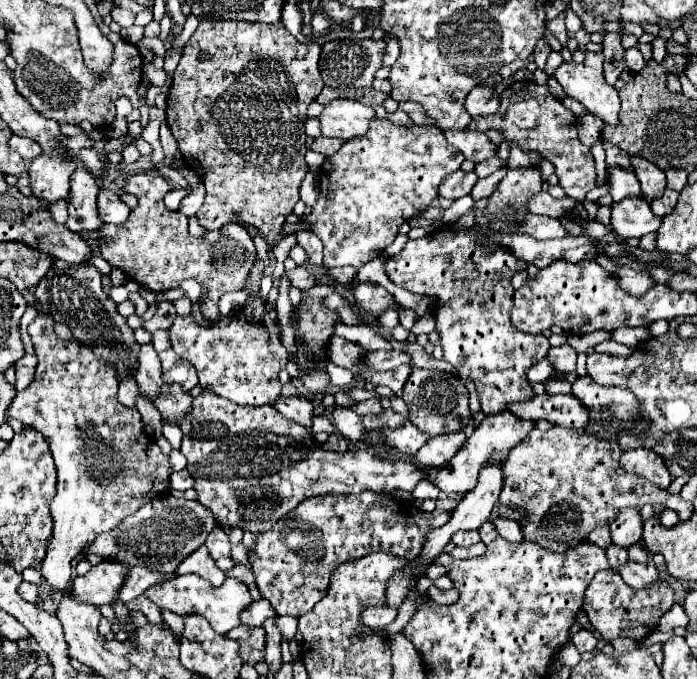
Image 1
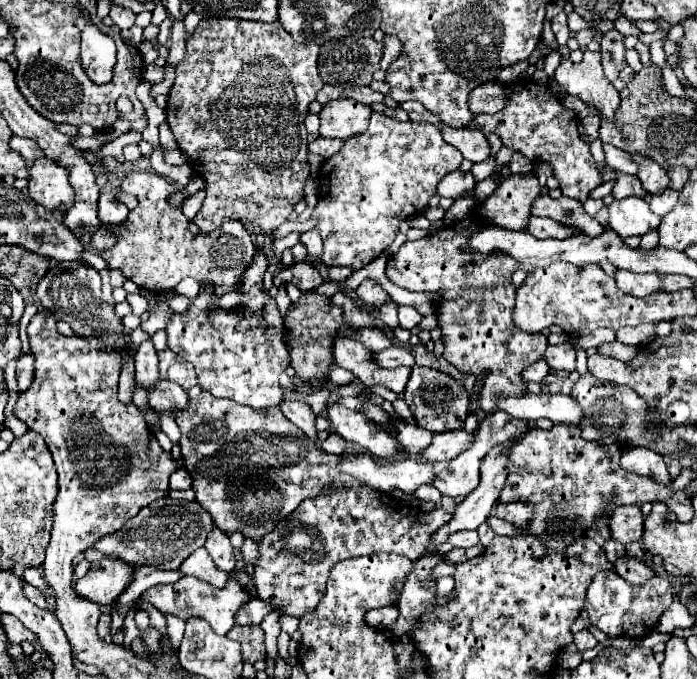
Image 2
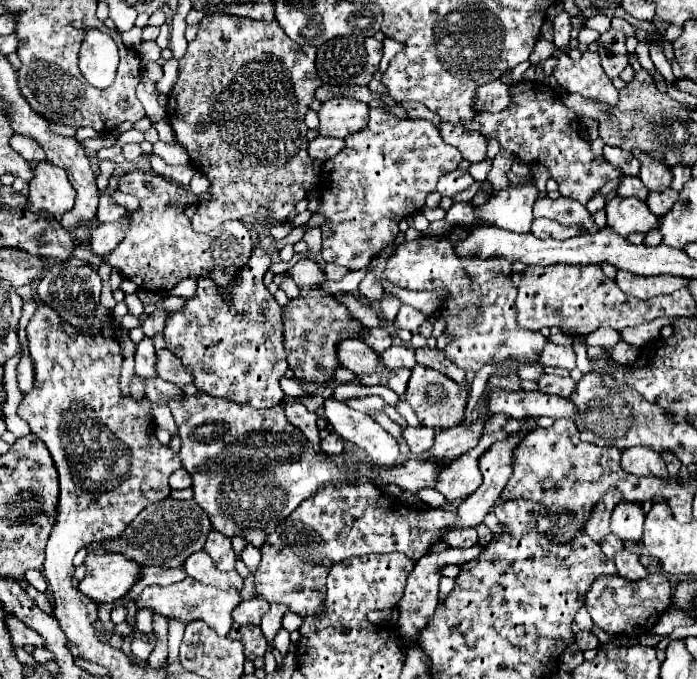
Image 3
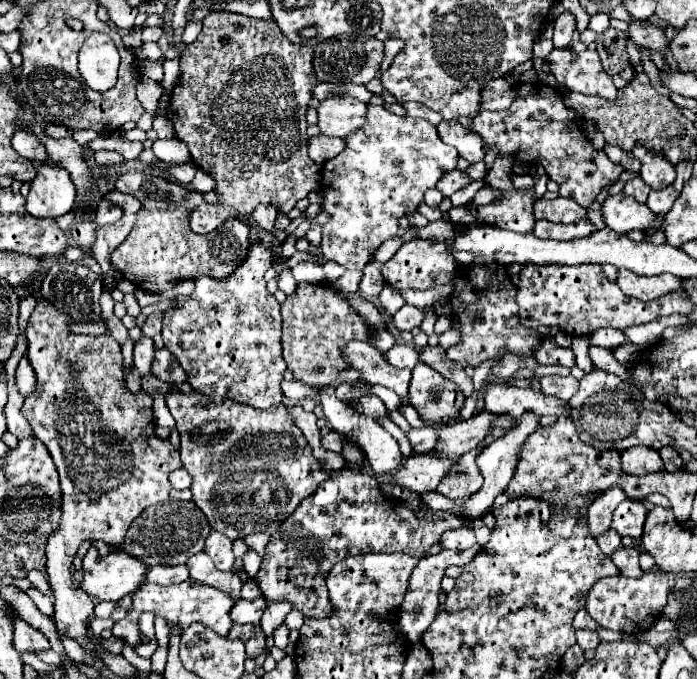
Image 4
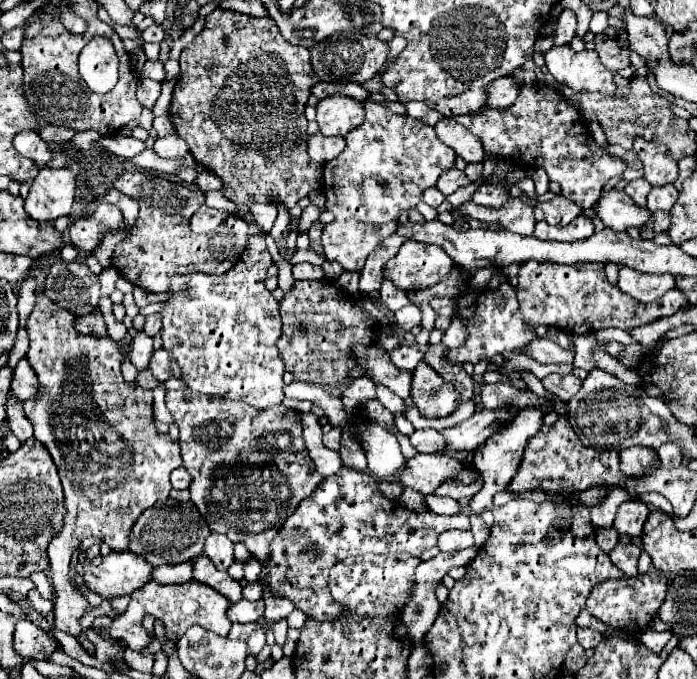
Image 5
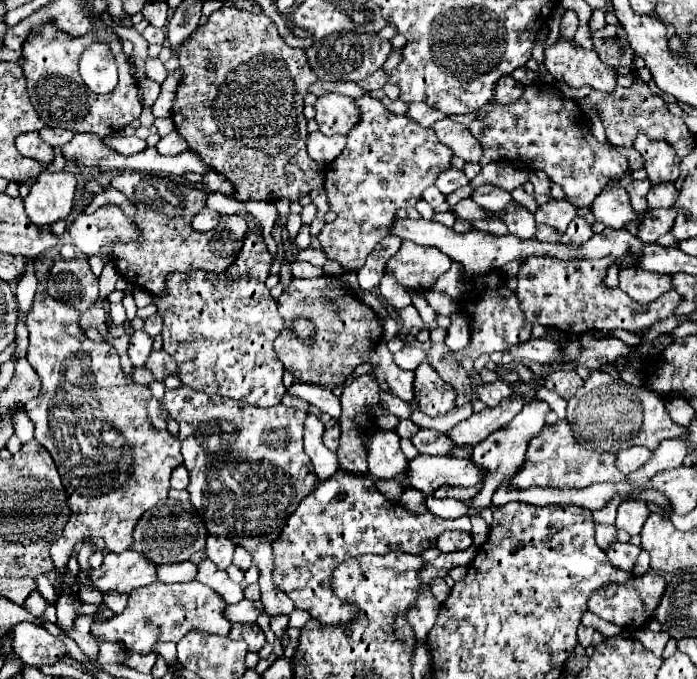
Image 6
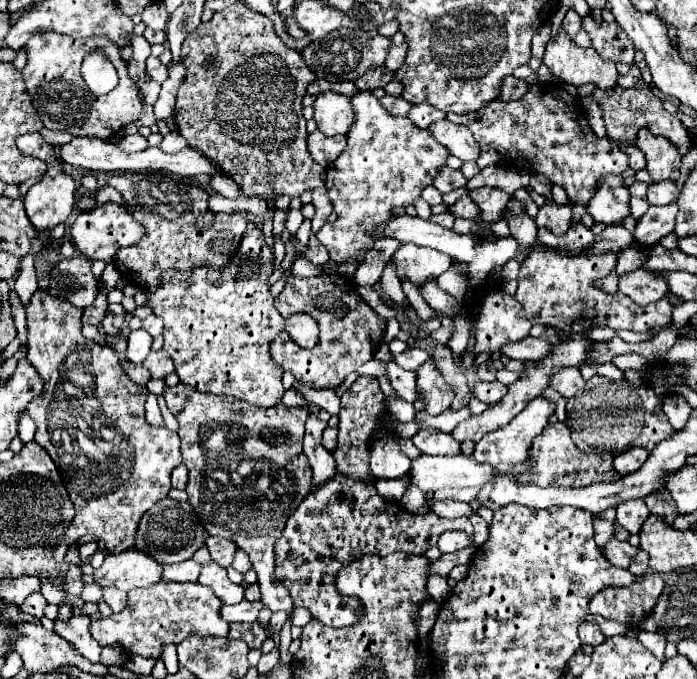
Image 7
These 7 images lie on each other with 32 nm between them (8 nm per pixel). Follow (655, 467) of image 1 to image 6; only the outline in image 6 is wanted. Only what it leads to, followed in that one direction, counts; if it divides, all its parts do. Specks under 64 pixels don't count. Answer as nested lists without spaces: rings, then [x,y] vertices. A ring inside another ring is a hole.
[[[632,446],[632,448],[616,454],[616,468],[622,474],[632,474],[632,472],[636,472],[636,468],[642,468],[650,460],[650,454],[652,452],[648,448]]]

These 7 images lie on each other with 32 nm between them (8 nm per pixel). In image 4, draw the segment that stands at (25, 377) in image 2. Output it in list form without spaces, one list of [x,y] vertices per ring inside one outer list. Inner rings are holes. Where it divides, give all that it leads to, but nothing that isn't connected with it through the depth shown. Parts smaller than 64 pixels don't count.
[[[24,356],[22,360],[20,360],[20,364],[18,364],[18,370],[16,370],[16,388],[18,388],[18,392],[26,398],[26,396],[30,396],[34,390],[36,390],[36,376],[34,376],[34,370],[32,370],[32,366],[30,366],[30,362],[28,362],[28,358]]]

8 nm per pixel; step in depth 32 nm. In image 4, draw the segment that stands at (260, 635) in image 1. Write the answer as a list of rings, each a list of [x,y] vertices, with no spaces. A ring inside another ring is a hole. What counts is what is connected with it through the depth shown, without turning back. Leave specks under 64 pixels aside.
[[[234,624],[228,636],[238,638],[246,644],[246,656],[248,658],[256,658],[266,648],[266,634],[260,628],[260,624]]]

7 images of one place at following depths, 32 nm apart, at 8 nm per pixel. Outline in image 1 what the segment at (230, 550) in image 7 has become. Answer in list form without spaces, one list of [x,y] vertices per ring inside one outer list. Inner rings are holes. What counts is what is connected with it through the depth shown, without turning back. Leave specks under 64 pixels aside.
[[[216,526],[216,528],[208,534],[206,548],[208,548],[210,556],[214,558],[214,562],[216,562],[216,566],[218,566],[220,570],[230,570],[230,568],[234,568],[236,562],[234,562],[232,556],[230,556],[232,544],[230,544],[230,540],[228,540],[228,534],[226,534],[220,526]]]

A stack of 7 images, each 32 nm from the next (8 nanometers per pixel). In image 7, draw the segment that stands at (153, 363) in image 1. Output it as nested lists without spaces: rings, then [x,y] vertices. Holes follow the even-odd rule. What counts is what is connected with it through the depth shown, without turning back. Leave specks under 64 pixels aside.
[[[132,330],[132,334],[128,336],[128,348],[126,348],[128,360],[134,364],[142,364],[150,352],[150,346],[152,346],[152,336],[146,330]]]

